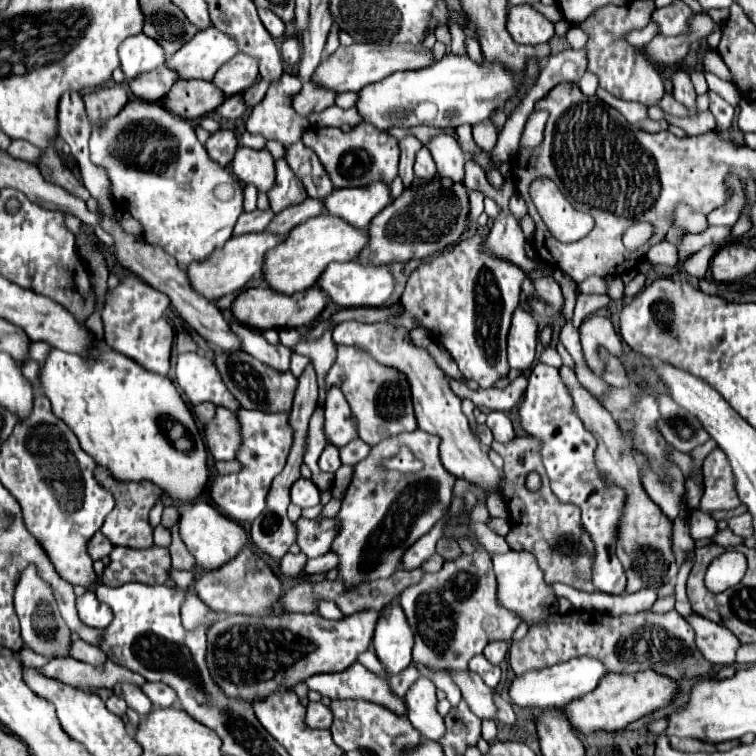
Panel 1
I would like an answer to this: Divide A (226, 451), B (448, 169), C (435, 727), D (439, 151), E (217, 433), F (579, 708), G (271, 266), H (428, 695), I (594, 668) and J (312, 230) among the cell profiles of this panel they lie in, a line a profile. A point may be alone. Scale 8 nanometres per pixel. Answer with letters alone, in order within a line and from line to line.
A E
B D
C H
F
G J
I

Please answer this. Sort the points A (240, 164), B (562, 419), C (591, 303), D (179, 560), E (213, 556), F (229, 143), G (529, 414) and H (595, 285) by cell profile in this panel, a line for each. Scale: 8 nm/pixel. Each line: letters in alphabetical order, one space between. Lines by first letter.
A
B G
C
D
E
F
H

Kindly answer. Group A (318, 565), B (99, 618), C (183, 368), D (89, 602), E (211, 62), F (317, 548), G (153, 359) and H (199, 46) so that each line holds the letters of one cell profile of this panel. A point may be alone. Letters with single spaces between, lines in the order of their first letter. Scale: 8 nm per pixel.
A
B D
C
E H
F
G

